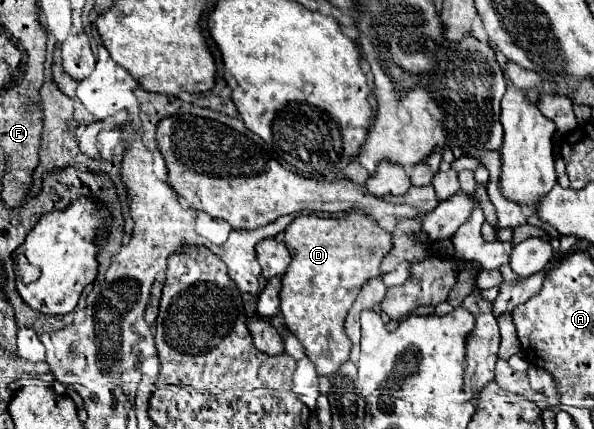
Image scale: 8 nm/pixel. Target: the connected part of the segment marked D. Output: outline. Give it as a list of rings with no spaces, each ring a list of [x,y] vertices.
[[[350,213],[344,217],[300,215],[284,229],[282,241],[292,253],[292,263],[288,271],[282,275],[282,289],[280,289],[280,309],[282,309],[284,323],[288,331],[304,345],[306,355],[316,365],[318,375],[330,375],[344,361],[348,361],[352,341],[344,333],[346,313],[352,307],[364,281],[380,273],[380,263],[392,249],[392,235],[382,227],[378,227],[368,215],[362,213]]]

